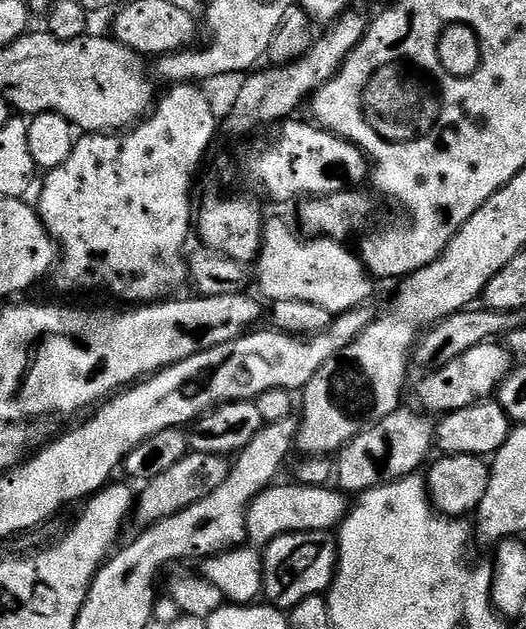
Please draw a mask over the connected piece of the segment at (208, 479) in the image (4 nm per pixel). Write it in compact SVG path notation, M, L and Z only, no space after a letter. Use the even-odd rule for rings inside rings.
M188 451L184 458L175 462L171 470L163 470L159 478L148 481L145 488L135 500L135 520L141 523L141 526L158 524L160 520L166 520L171 514L181 512L187 506L215 494L223 482L227 482L231 464L224 456L215 454L203 454L202 452Z

